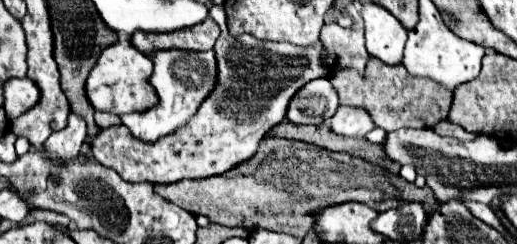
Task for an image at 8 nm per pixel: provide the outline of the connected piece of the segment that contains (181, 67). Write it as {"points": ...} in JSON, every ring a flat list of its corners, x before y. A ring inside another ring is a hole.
{"points":[[165,49,165,51,155,51,149,57,153,61,153,73,149,77,149,83,155,89,159,101,147,111,120,116,122,123,141,141,161,139,169,135,173,127,179,127,181,123,189,121,193,117,193,111,197,111,197,107,201,105,205,95,209,95,213,83,217,81,217,61,213,51,195,53,183,49]]}

